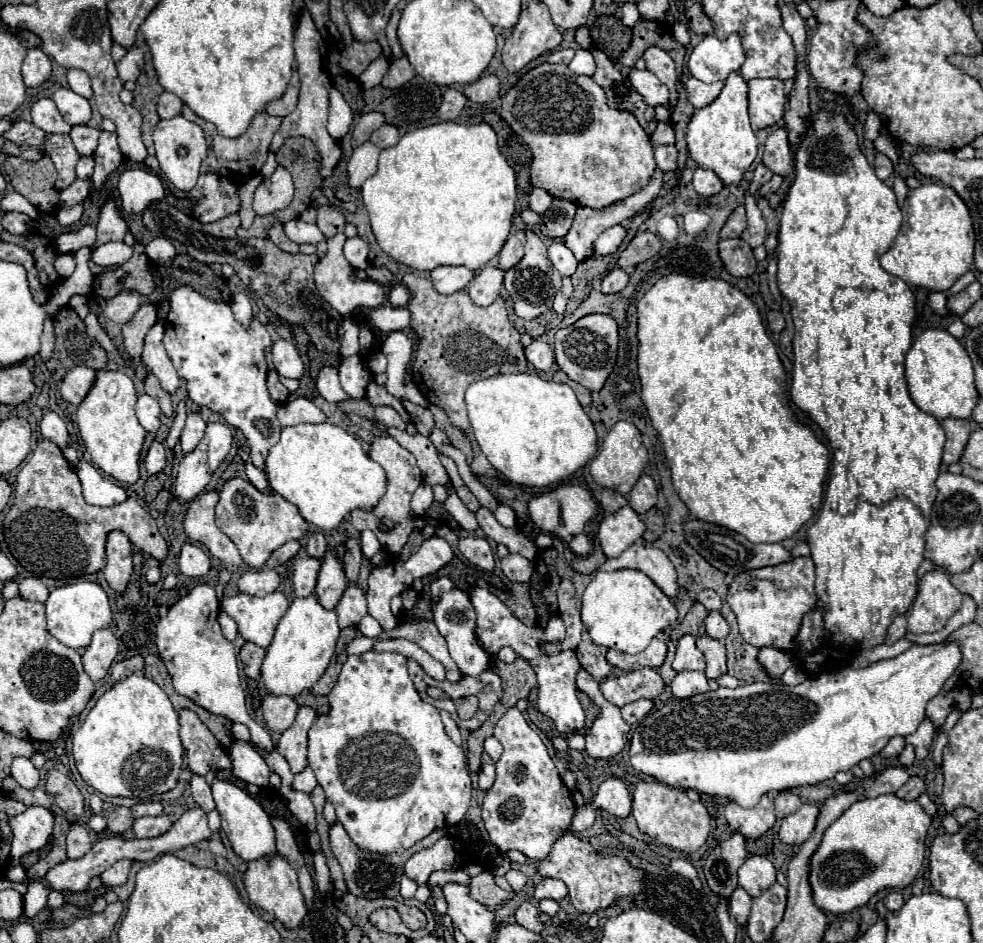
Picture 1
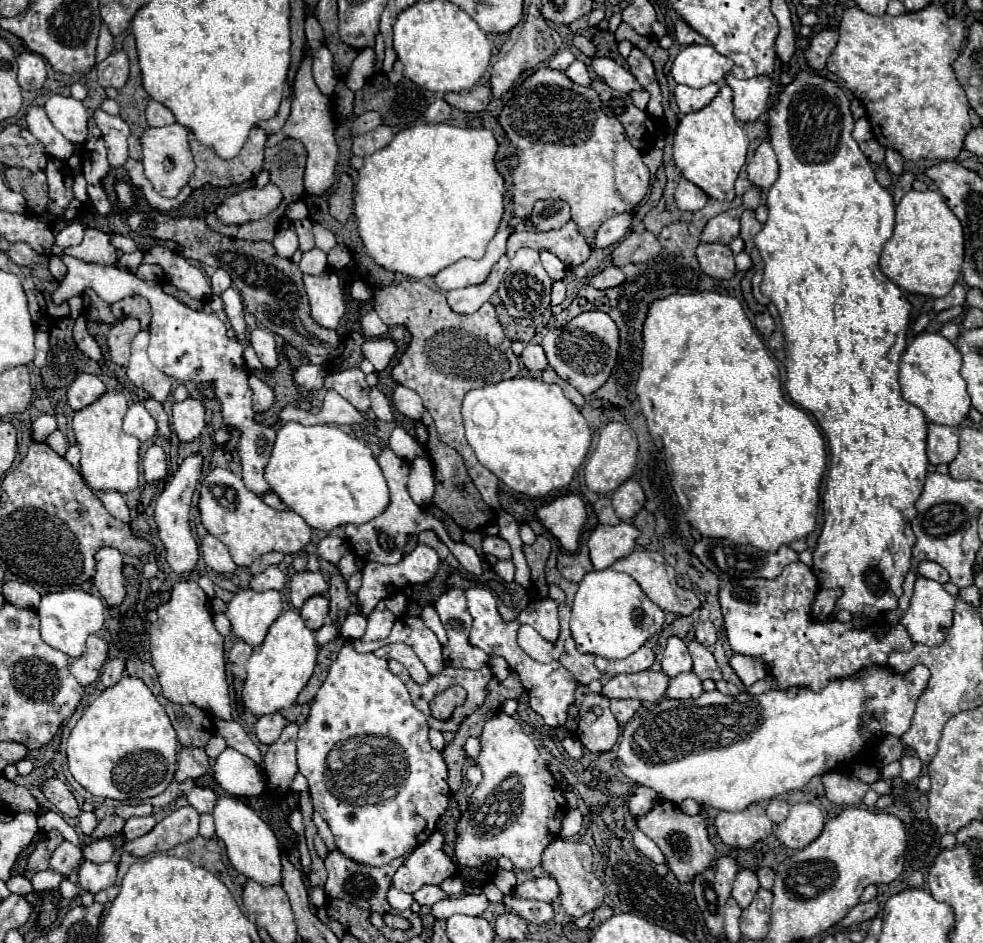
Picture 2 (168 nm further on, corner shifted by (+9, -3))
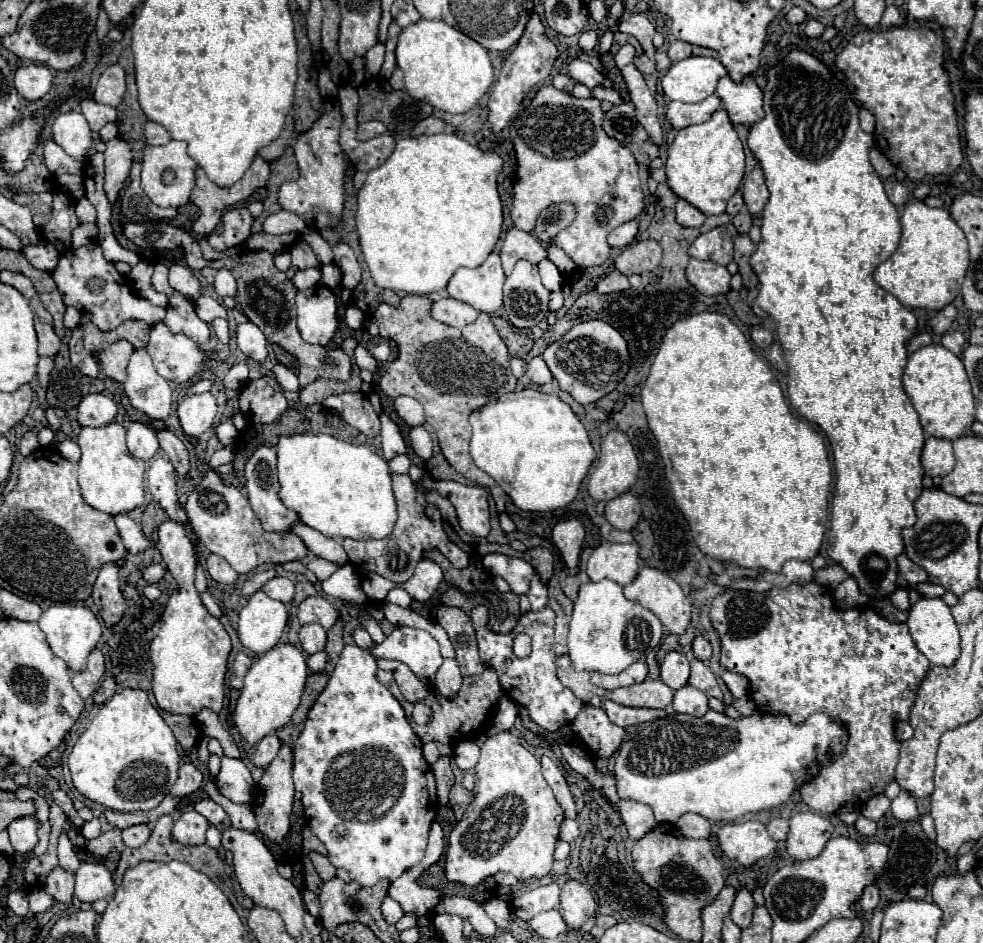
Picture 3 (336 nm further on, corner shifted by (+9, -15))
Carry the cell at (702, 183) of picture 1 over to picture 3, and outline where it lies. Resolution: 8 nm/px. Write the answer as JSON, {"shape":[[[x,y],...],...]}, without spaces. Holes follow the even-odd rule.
{"shape":[[[683,198],[677,200],[675,212],[677,212],[677,224],[681,224],[681,226],[701,226],[705,220],[705,214]]]}

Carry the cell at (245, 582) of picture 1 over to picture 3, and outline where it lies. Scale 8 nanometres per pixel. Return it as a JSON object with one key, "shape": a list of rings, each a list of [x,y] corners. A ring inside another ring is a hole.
{"shape":[[[277,576],[277,578],[269,580],[269,582],[263,586],[263,592],[267,592],[267,596],[271,596],[273,600],[279,600],[279,602],[287,604],[287,602],[293,600],[295,584],[293,584],[289,578]]]}

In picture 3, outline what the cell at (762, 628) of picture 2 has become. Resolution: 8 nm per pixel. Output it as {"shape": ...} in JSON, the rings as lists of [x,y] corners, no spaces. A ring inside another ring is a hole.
{"shape":[[[815,582],[803,586],[789,584],[787,588],[773,588],[765,594],[729,590],[713,600],[709,616],[721,638],[721,664],[749,678],[749,696],[761,712],[787,714],[795,724],[813,712],[825,712],[845,722],[849,730],[847,752],[823,768],[819,778],[801,786],[803,802],[815,812],[833,814],[845,804],[861,806],[871,796],[881,794],[885,784],[895,778],[899,758],[899,740],[895,738],[893,724],[895,720],[907,720],[917,684],[929,670],[929,660],[917,650],[907,624],[889,622],[871,608],[835,610],[827,588]]]}

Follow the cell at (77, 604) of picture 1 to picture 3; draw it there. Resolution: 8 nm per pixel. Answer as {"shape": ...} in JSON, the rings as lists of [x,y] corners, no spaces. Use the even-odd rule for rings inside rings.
{"shape":[[[67,604],[51,606],[39,618],[39,628],[47,636],[47,644],[53,650],[53,654],[57,654],[71,670],[77,672],[85,668],[89,652],[95,648],[95,644],[101,638],[101,624],[97,616],[85,606],[67,606]]]}

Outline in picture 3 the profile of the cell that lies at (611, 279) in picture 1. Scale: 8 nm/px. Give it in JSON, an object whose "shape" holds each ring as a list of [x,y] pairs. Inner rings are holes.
{"shape":[[[613,270],[609,276],[601,278],[599,284],[597,284],[597,292],[599,294],[611,294],[611,292],[621,292],[621,290],[627,290],[629,288],[629,280],[627,276],[623,276],[621,272]]]}

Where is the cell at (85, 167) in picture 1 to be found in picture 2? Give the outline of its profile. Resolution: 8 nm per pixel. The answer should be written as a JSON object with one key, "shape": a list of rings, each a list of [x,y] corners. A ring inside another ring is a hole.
{"shape":[[[79,174],[79,176],[75,176],[73,192],[75,192],[75,198],[77,198],[79,202],[87,202],[87,200],[89,200],[89,196],[87,196],[87,184],[85,184],[85,180],[83,180],[83,176],[81,176],[81,174]]]}

